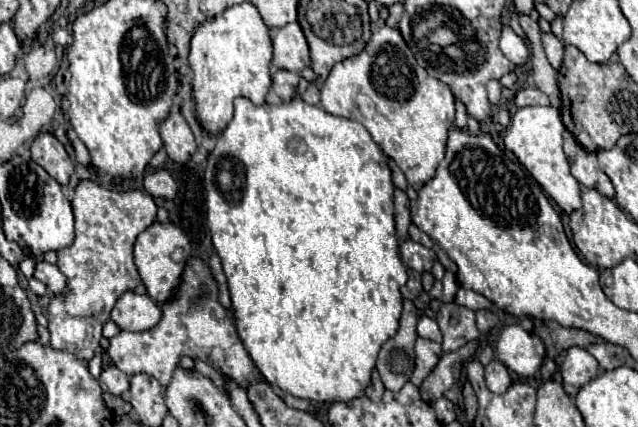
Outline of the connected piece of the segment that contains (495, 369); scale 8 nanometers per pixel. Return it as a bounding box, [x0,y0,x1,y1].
[484,361,512,393]

